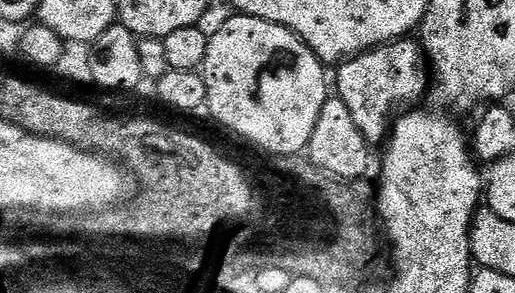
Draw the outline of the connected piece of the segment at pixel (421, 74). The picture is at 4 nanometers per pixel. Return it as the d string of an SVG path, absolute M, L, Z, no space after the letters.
M401 38L382 48L372 48L361 56L344 61L335 72L335 95L339 96L342 102L346 102L358 130L362 130L362 134L372 146L385 143L390 125L398 112L396 107L399 104L415 105L420 102L415 100L420 100L423 96L425 99L430 88L430 65L426 53L412 38Z

